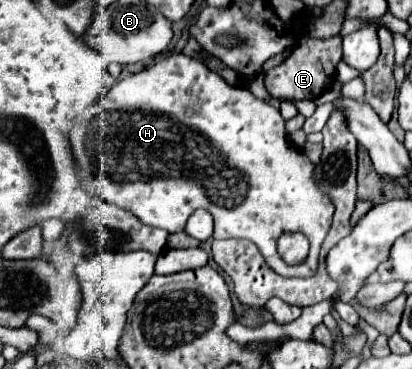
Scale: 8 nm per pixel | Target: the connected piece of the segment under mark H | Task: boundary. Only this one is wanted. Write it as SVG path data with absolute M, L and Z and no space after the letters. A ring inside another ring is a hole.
M171 54L123 78L93 104L91 116L71 128L69 138L81 186L105 202L135 214L143 224L181 232L187 218L197 208L205 208L217 222L217 240L247 238L255 242L267 264L281 276L315 274L319 248L329 232L335 206L315 182L313 162L289 142L285 118L277 108L253 96L249 88L227 84L199 58ZM283 232L301 232L311 242L309 256L297 266L285 264L277 252L277 240Z

